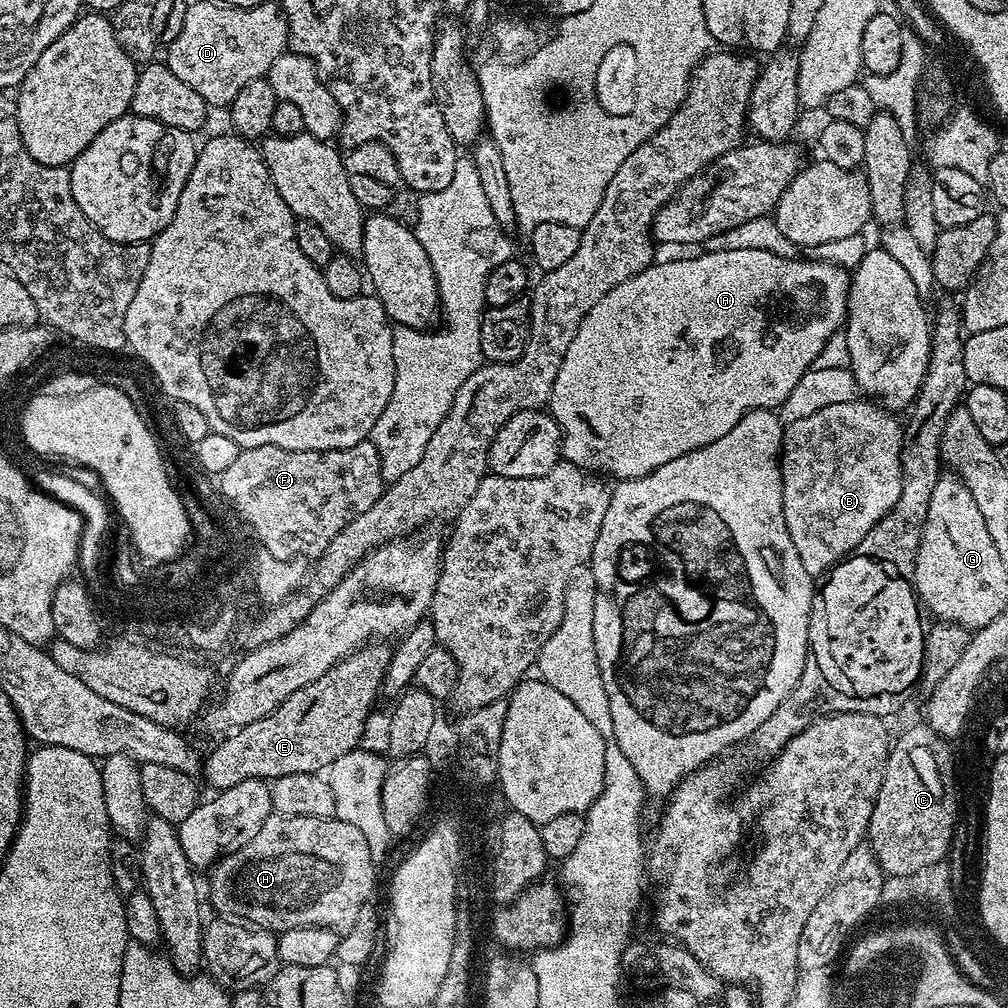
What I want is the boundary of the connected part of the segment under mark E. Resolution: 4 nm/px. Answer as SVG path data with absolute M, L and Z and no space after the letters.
M369 642L359 652L351 652L345 660L339 660L322 678L302 690L294 690L286 702L282 702L266 718L250 722L250 726L237 728L235 732L225 735L224 740L212 753L202 760L202 777L212 790L223 790L238 786L238 782L263 780L271 782L286 774L320 774L328 770L338 758L359 749L364 736L364 727L368 724L368 715L372 712L372 703L384 687L384 672L391 660L391 647L384 642Z

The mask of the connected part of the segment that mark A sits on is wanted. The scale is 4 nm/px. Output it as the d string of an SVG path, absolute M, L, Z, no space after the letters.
M770 250L701 252L697 260L688 256L685 260L664 260L661 264L660 261L654 262L642 270L642 274L626 278L622 286L614 286L614 290L610 290L606 298L594 302L590 314L582 318L578 334L574 334L574 342L566 346L562 367L558 369L558 378L554 378L547 402L550 415L560 427L560 446L567 463L586 468L593 474L609 472L616 476L617 481L633 480L658 470L658 466L666 466L666 462L674 462L674 458L682 458L682 454L690 454L695 448L718 442L718 438L722 438L722 434L730 434L730 430L734 430L734 426L738 426L740 419L748 412L759 408L779 409L780 404L786 402L790 390L798 386L798 378L802 378L802 374L812 367L814 358L822 354L822 346L826 346L829 338L843 329L848 319L850 272L847 268L811 258L780 258L778 254L770 254Z

